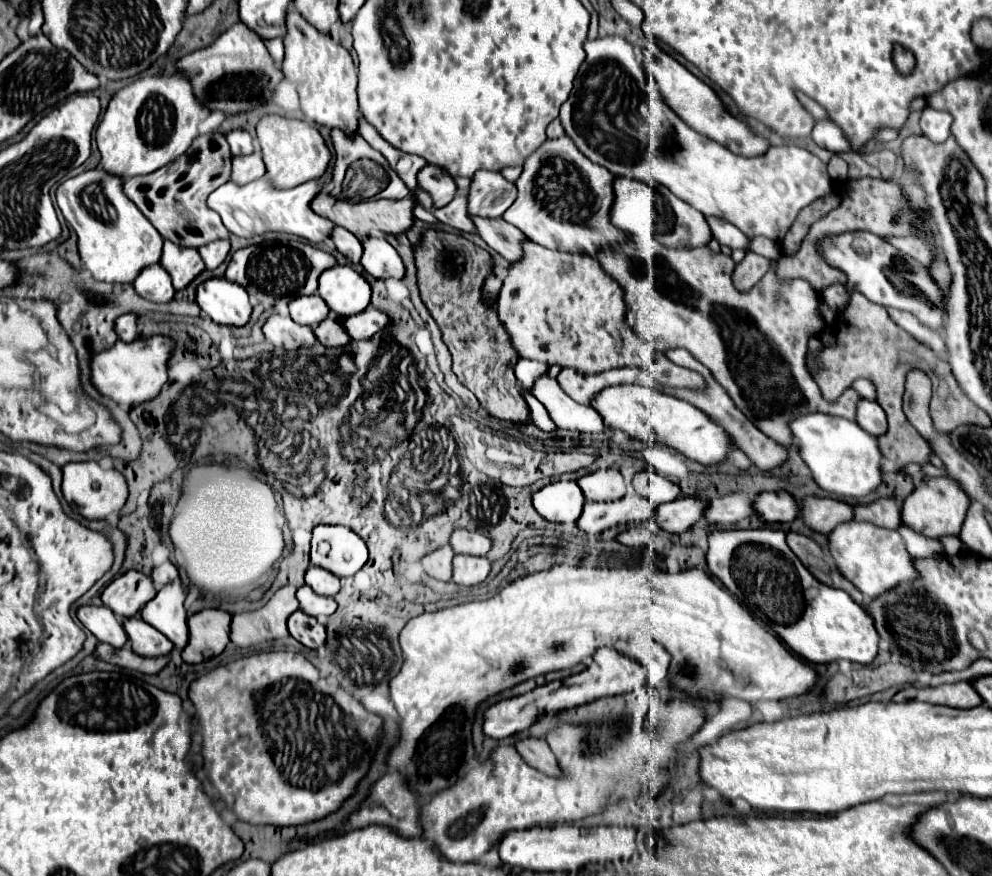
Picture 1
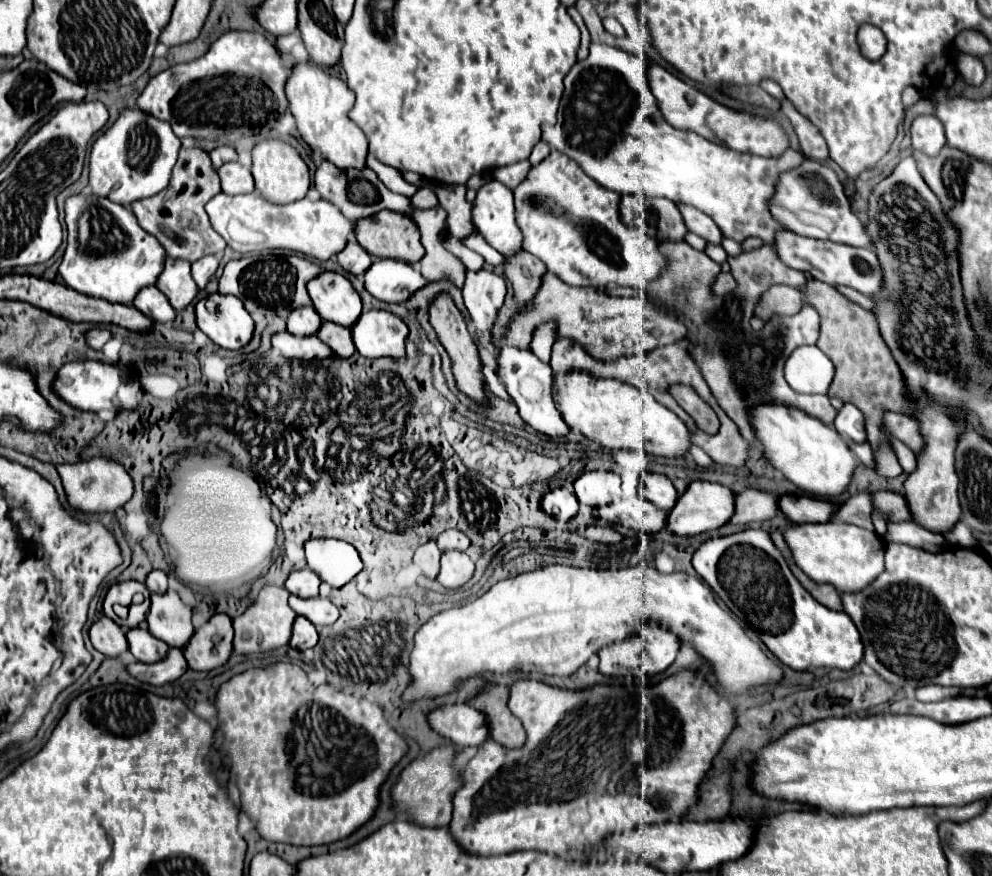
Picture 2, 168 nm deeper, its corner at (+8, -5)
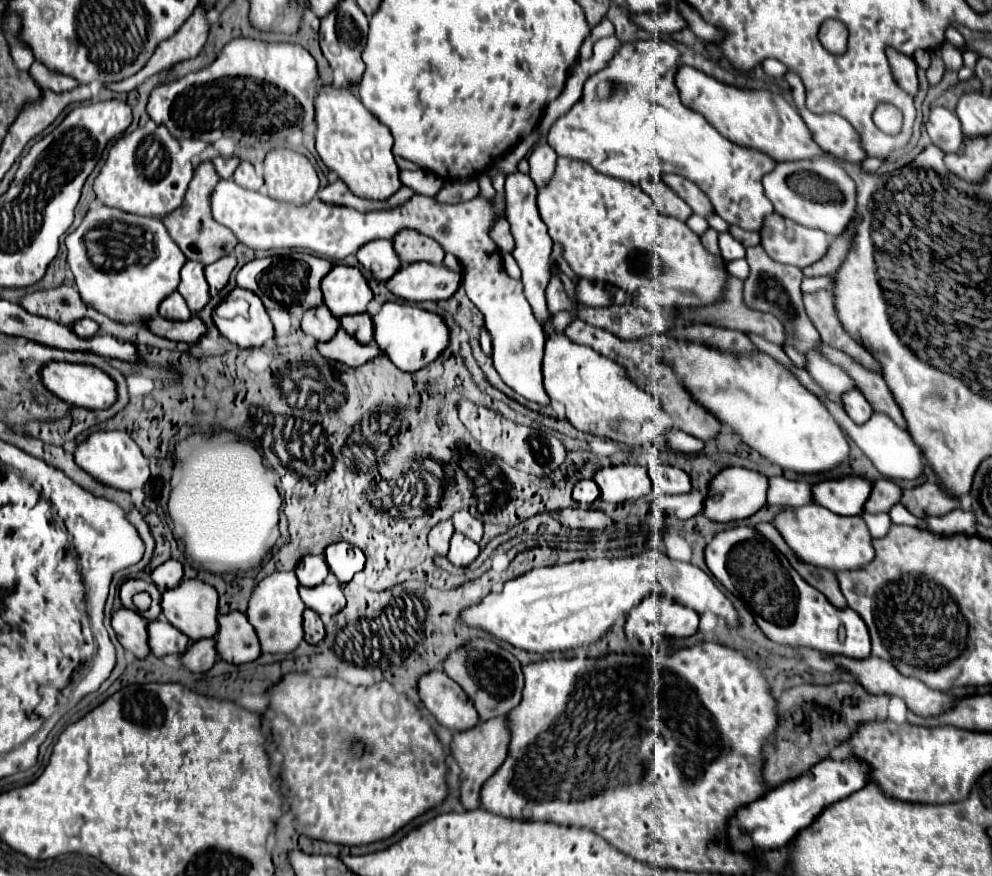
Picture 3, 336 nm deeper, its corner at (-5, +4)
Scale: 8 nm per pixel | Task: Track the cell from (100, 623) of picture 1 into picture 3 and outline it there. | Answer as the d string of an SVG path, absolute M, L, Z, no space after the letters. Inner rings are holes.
M118 609L112 615L112 629L126 651L132 651L138 659L144 659L150 653L146 621L132 609Z

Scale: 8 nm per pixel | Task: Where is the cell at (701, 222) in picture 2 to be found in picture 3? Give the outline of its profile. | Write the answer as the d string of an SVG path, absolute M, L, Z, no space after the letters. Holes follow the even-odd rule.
M664 175L662 181L668 183L668 187L670 187L678 197L682 197L682 199L692 207L692 211L694 211L696 215L708 217L708 215L714 213L714 207L712 207L712 203L706 199L706 195L704 195L694 183L690 183L688 179L678 177L678 175Z

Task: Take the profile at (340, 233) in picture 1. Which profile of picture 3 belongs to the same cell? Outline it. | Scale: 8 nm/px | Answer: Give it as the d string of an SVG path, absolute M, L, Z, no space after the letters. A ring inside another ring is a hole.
M378 239L378 241L364 243L364 247L358 249L356 259L360 261L360 265L364 269L372 271L374 277L380 279L380 281L390 279L398 271L398 267L402 265L398 255L392 249L392 243L388 239L386 241Z

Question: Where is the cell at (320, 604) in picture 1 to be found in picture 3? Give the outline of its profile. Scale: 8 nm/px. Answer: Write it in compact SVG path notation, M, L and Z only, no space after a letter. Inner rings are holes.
M328 583L318 587L300 587L300 597L306 607L314 609L318 615L336 615L346 607L346 599L340 587Z

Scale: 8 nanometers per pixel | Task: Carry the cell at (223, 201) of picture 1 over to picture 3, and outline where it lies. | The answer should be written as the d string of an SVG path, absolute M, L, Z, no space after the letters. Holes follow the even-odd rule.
M232 179L220 181L212 193L214 219L228 227L240 243L252 249L298 247L310 249L320 257L340 261L350 253L356 253L358 247L372 239L392 239L404 227L436 239L446 253L456 255L456 259L464 265L462 287L466 289L470 301L484 313L486 329L492 335L492 361L502 381L524 399L550 405L550 397L542 387L542 355L546 343L542 325L534 319L532 307L522 293L522 283L506 275L502 269L500 249L488 237L488 229L498 213L504 213L502 197L498 197L496 205L490 205L480 197L466 203L440 205L432 197L414 195L408 203L390 211L360 213L352 207L322 203L320 199L312 199L304 205L282 203L270 199L266 193L244 189Z

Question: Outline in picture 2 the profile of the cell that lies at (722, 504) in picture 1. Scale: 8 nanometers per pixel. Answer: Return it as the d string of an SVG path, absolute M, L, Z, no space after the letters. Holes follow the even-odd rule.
M743 490L737 494L737 514L729 524L749 524L769 520L779 514L779 496L761 490Z

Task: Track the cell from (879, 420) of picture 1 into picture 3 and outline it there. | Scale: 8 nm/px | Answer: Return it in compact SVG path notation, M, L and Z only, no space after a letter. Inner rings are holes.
M856 389L844 393L842 403L844 403L844 411L848 413L848 417L858 425L866 423L866 419L870 419L870 415L874 413L870 403L866 403L866 397Z

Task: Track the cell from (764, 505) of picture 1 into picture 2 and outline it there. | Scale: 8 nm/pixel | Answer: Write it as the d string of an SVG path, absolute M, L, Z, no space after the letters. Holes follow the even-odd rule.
M789 494L781 496L779 508L789 516L791 522L805 524L805 522L829 522L835 516L839 504L803 494Z

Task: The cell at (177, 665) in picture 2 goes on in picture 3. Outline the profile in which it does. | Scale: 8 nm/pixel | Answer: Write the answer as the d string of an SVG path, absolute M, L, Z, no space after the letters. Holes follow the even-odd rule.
M198 639L192 641L190 647L186 649L186 653L180 657L180 663L184 667L188 667L194 673L202 673L208 671L216 661L216 647L214 647L214 639Z

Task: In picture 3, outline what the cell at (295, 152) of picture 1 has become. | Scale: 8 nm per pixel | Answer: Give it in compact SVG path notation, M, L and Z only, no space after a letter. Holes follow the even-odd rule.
M286 147L268 151L264 159L264 181L272 199L296 205L314 199L320 187L310 159Z

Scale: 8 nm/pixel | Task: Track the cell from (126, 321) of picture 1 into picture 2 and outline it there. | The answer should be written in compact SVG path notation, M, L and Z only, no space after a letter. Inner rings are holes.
M93 328L93 330L85 332L85 342L93 350L99 350L109 338L111 338L111 334L107 330L103 330L103 328Z

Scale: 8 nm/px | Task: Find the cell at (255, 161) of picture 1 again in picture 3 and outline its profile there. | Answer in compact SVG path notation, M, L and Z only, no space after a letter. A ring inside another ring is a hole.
M240 161L240 165L234 171L234 181L240 187L252 189L252 191L258 191L264 185L264 179L254 171L254 165L248 161Z

